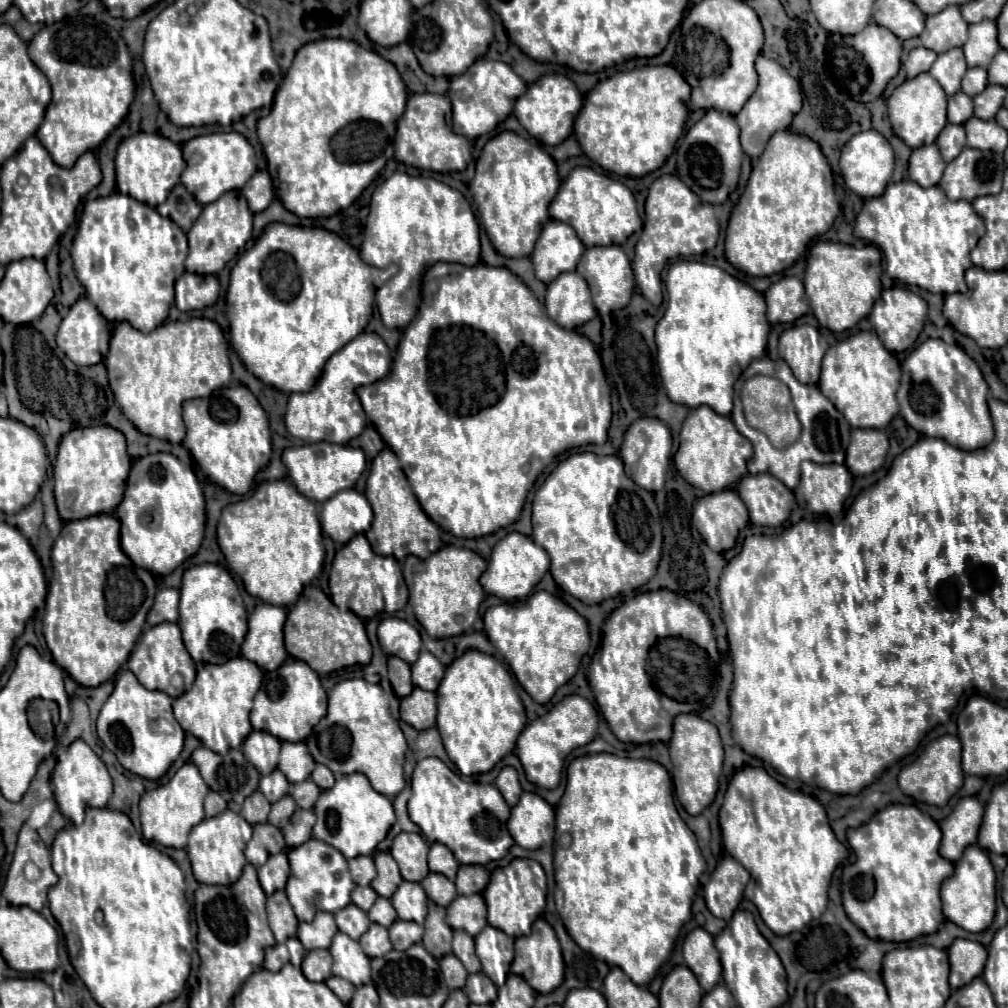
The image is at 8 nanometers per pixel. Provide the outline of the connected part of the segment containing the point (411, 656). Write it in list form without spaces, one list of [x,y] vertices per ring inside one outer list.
[[[384,618],[378,624],[378,640],[384,654],[398,656],[408,664],[418,658],[422,648],[418,630],[400,618]]]

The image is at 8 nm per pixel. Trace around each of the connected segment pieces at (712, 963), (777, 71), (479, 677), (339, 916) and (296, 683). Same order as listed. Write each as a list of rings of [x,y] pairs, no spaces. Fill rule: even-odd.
[[[694,928],[682,944],[682,954],[686,966],[694,972],[700,986],[708,992],[722,978],[722,966],[718,950],[714,948],[714,938],[704,928]]]
[[[760,54],[758,60],[756,60],[756,72],[758,72],[758,88],[756,88],[754,96],[750,96],[750,100],[744,104],[744,108],[736,114],[736,122],[742,130],[740,132],[742,150],[752,158],[758,158],[762,154],[762,148],[766,146],[766,140],[774,132],[790,126],[792,116],[802,106],[800,84],[778,62]]]
[[[466,650],[456,658],[444,674],[436,690],[438,722],[448,758],[456,764],[460,774],[472,776],[494,768],[508,752],[514,750],[516,738],[526,724],[526,712],[516,694],[514,680],[500,660],[478,650]]]
[[[348,904],[346,908],[338,910],[334,914],[334,918],[336,918],[338,930],[348,934],[354,940],[358,940],[366,932],[366,928],[370,926],[370,920],[368,920],[366,912],[362,912],[362,908],[354,908],[354,904]]]
[[[288,660],[286,664],[282,664],[282,668],[264,674],[262,688],[254,696],[254,706],[250,710],[250,722],[252,722],[254,730],[270,732],[272,736],[276,736],[280,740],[306,740],[306,736],[312,732],[312,728],[318,724],[318,720],[322,720],[324,714],[326,714],[326,692],[320,686],[318,674],[302,660]]]

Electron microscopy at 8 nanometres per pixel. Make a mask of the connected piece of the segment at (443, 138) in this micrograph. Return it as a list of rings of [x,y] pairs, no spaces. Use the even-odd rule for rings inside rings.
[[[412,94],[408,96],[406,112],[398,120],[398,132],[394,142],[394,158],[408,166],[416,166],[432,172],[454,172],[464,170],[470,162],[472,142],[458,136],[450,128],[450,102],[438,94]]]

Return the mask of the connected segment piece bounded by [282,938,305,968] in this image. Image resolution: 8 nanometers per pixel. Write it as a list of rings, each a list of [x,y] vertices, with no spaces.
[[[290,938],[288,942],[282,944],[288,948],[288,962],[286,962],[286,964],[291,963],[298,968],[298,966],[301,965],[305,955],[305,950],[302,948],[300,940],[298,940],[298,938]]]

